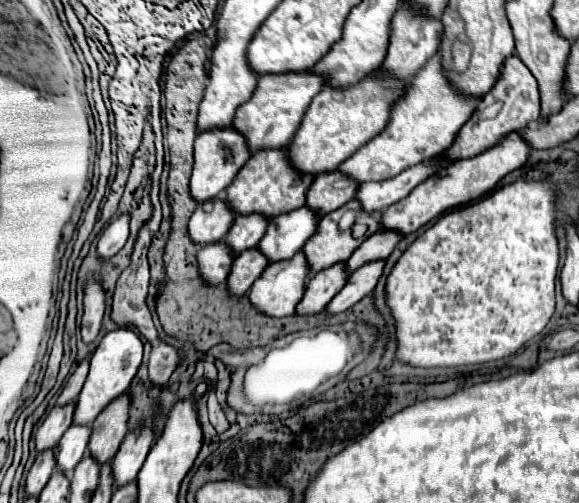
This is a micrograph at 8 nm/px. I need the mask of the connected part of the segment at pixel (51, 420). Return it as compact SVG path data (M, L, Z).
M74 402L62 404L62 406L56 404L48 412L48 416L44 418L44 422L38 426L38 432L36 432L36 448L38 450L54 448L58 444L58 440L62 438L62 432L70 426L72 414L74 414Z

